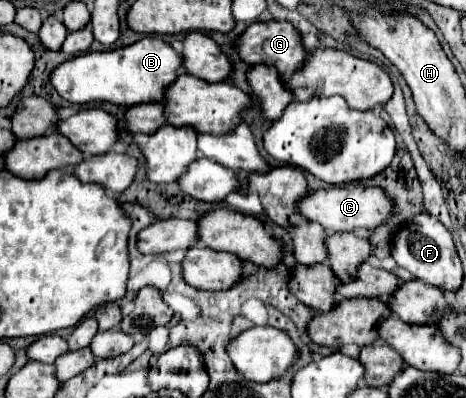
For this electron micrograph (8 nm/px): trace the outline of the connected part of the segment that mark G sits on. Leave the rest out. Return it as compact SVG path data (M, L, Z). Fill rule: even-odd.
M268 21L268 23L252 23L244 35L238 39L236 43L236 49L238 49L238 55L240 59L244 59L246 63L264 63L264 65L274 65L280 73L280 77L288 79L302 63L304 63L304 57L308 55L304 43L302 43L302 37L300 37L300 31L292 25L292 23L280 23L280 21Z

